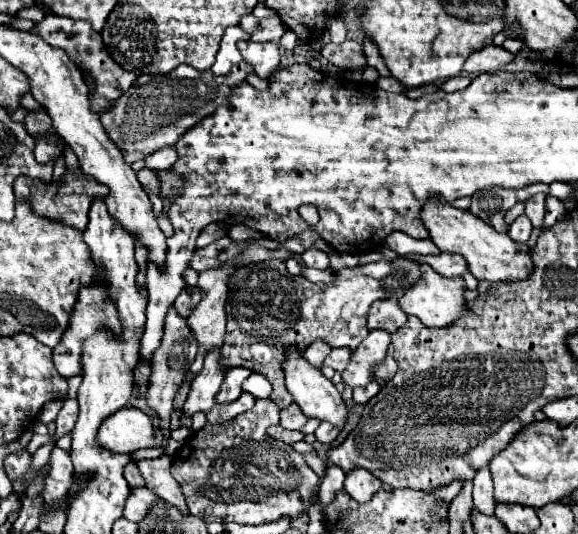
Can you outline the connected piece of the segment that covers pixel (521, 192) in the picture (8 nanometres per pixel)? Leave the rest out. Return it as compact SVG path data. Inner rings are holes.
M532 183L528 187L522 189L502 189L502 187L488 187L488 189L480 189L472 195L472 205L470 211L480 217L484 223L492 225L498 233L506 233L506 225L504 225L504 213L520 203L526 201L528 197L536 195L536 193L548 193L548 185L544 183Z

